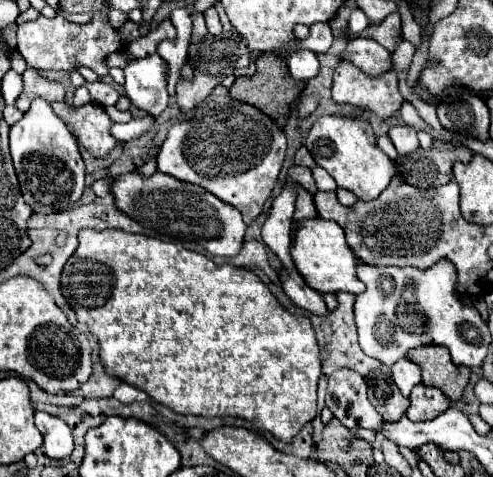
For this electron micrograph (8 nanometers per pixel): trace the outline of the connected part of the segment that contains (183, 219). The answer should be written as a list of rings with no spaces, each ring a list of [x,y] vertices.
[[[129,171],[111,177],[111,195],[115,199],[115,207],[121,213],[131,215],[131,219],[143,227],[179,241],[199,243],[215,257],[233,257],[243,247],[247,227],[241,213],[199,185],[179,181],[161,171],[155,171],[149,177],[139,171]]]

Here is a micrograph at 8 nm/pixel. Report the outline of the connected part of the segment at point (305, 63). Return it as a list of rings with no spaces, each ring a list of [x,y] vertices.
[[[295,51],[289,59],[289,71],[291,71],[291,77],[293,79],[299,79],[299,81],[309,81],[313,79],[317,73],[319,73],[319,59],[313,51]]]

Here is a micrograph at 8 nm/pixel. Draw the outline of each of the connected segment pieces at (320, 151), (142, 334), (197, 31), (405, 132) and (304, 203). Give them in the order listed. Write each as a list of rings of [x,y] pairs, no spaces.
[[[341,115],[319,117],[309,129],[305,147],[309,149],[315,163],[323,167],[337,181],[339,187],[353,191],[363,201],[377,199],[395,175],[393,161],[377,147],[373,127],[363,119],[351,119]]]
[[[81,229],[79,231],[79,247],[75,255],[69,259],[69,263],[63,269],[61,275],[61,291],[69,305],[75,309],[77,319],[89,327],[89,331],[99,339],[101,345],[101,359],[105,363],[105,369],[109,375],[143,389],[149,397],[153,397],[157,403],[169,407],[175,413],[181,415],[203,415],[203,417],[243,417],[247,421],[253,421],[259,429],[265,429],[273,433],[277,439],[291,443],[305,423],[315,419],[317,413],[317,381],[321,377],[321,357],[319,357],[319,345],[315,339],[315,331],[307,317],[293,315],[287,309],[281,307],[281,303],[275,299],[275,295],[265,287],[265,283],[247,269],[237,269],[233,265],[215,265],[211,259],[207,259],[201,253],[195,253],[182,245],[174,242],[159,241],[153,237],[133,235],[125,233],[121,229]]]
[[[193,15],[193,39],[191,39],[191,43],[201,41],[205,35],[207,35],[207,27],[205,27],[203,15]]]
[[[391,127],[387,135],[393,141],[393,145],[395,145],[395,149],[397,149],[399,155],[413,153],[419,147],[417,131],[411,129],[411,127]]]
[[[301,187],[295,203],[295,219],[309,219],[309,217],[317,217],[317,211],[313,205],[313,197],[309,197],[309,193]]]

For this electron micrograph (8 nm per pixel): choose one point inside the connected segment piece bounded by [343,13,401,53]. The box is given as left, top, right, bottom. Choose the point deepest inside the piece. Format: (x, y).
(388, 33)

